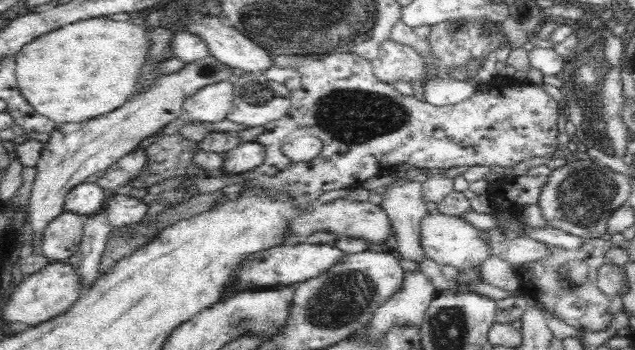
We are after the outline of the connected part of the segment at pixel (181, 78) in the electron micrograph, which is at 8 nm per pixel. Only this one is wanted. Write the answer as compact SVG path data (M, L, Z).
M208 55L193 63L185 64L177 72L159 76L157 81L153 85L149 85L145 91L133 93L123 105L119 105L117 109L113 109L109 113L104 113L87 121L79 121L79 123L55 123L55 127L51 129L47 141L42 143L39 161L36 163L35 182L33 182L31 197L28 201L29 206L26 207L28 225L31 225L33 240L39 238L41 242L43 241L42 236L45 229L47 229L47 225L64 211L65 195L71 189L85 182L95 171L105 171L107 167L121 159L123 155L133 151L142 139L158 133L159 129L178 118L183 109L183 102L195 91L199 91L199 89L210 83L225 81L225 79L230 78L231 68L216 60L215 57Z

